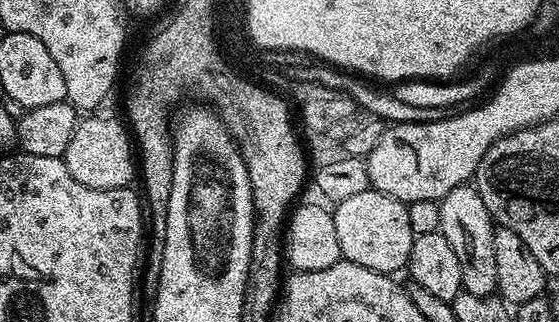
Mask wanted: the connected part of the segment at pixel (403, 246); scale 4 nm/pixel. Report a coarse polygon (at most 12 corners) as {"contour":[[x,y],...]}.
{"contour":[[368,190],[334,205],[342,259],[407,268],[404,201]]}

